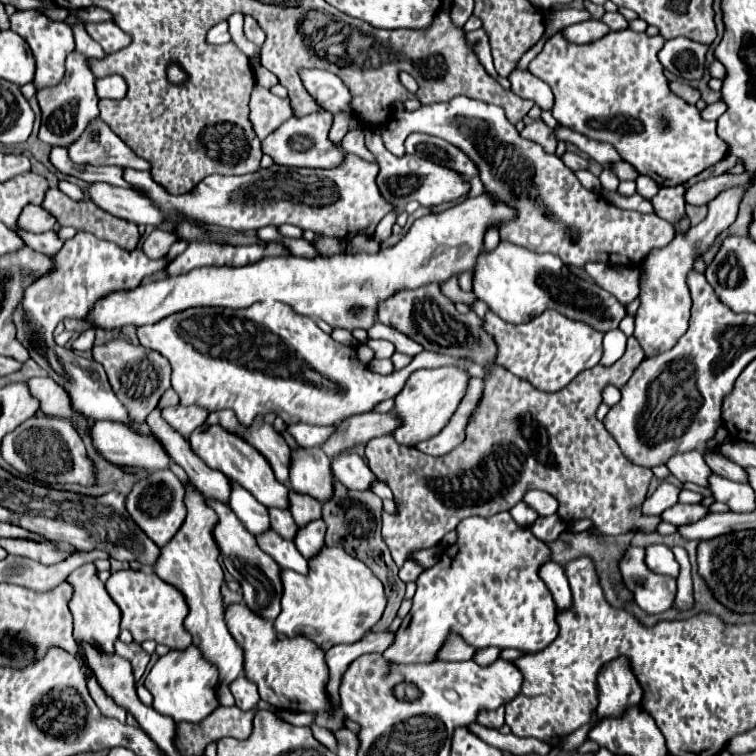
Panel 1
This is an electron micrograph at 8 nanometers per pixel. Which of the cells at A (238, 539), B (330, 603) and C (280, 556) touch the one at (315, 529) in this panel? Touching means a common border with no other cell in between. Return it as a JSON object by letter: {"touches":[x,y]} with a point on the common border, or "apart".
{"A":"apart","B":{"touches":[316,553]},"C":{"touches":[299,551]}}

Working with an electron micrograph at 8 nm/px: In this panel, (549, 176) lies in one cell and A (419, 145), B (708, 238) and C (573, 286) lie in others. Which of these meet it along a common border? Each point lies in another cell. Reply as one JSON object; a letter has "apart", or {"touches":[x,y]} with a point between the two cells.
{"A":{"touches":[447,142]},"B":{"touches":[656,248]},"C":{"touches":[537,251]}}

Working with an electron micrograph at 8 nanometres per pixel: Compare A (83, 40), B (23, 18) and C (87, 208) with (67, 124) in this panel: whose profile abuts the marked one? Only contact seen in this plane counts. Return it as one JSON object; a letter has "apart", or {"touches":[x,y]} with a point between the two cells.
{"A":{"touches":[81,53]},"B":{"touches":[63,75]},"C":"apart"}

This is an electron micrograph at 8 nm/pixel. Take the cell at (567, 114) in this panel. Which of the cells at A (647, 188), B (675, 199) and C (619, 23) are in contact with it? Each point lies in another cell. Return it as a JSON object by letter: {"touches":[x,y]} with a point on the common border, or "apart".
{"A":{"touches":[651,178]},"B":{"touches":[672,186]},"C":{"touches":[619,30]}}

